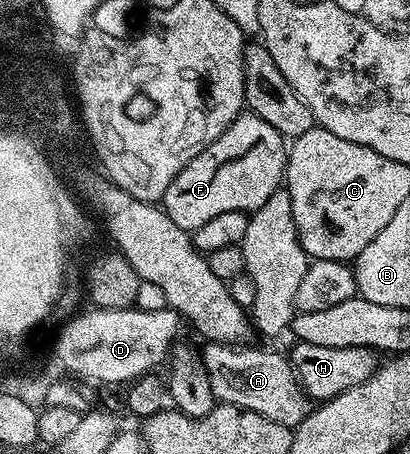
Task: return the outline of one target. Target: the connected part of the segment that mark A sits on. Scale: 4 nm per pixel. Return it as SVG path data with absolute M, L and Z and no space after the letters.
M210 342L202 345L202 360L216 401L261 414L261 418L269 418L269 422L294 430L307 417L313 404L291 371L290 359L284 353L282 356L267 348L246 348Z

